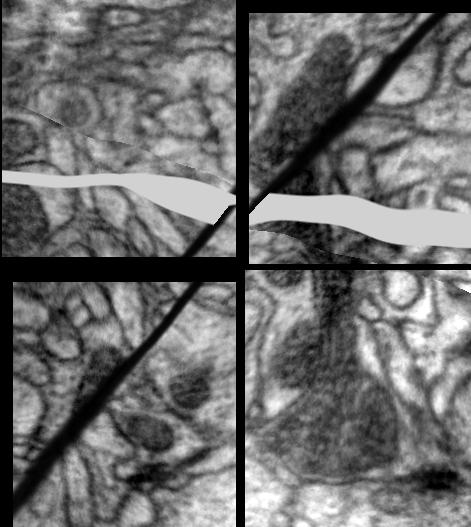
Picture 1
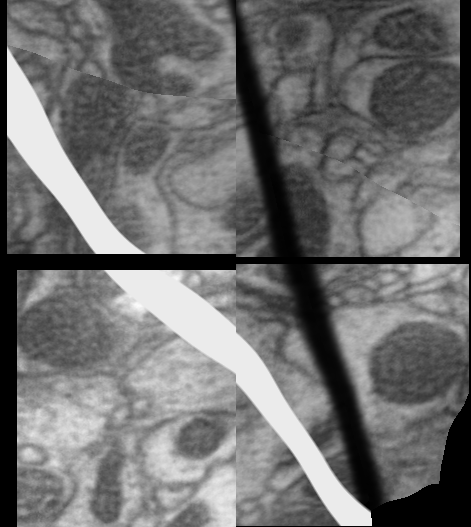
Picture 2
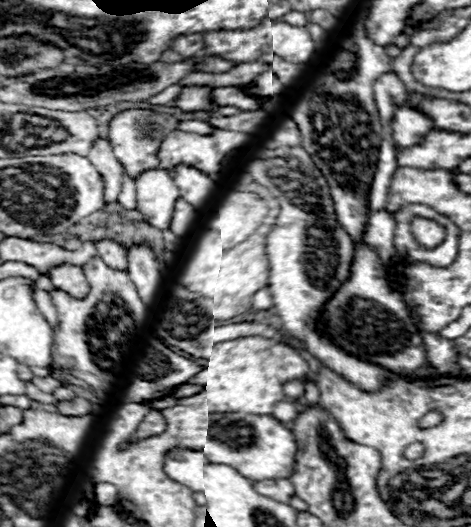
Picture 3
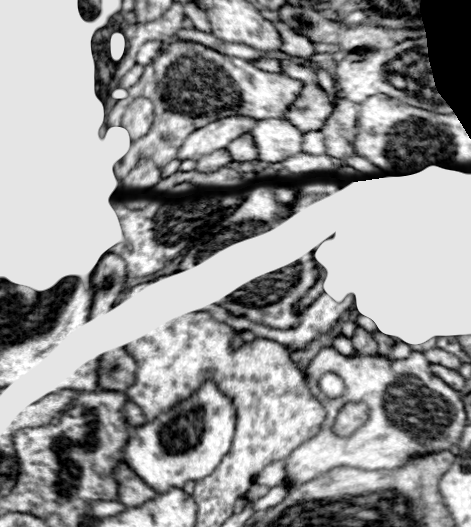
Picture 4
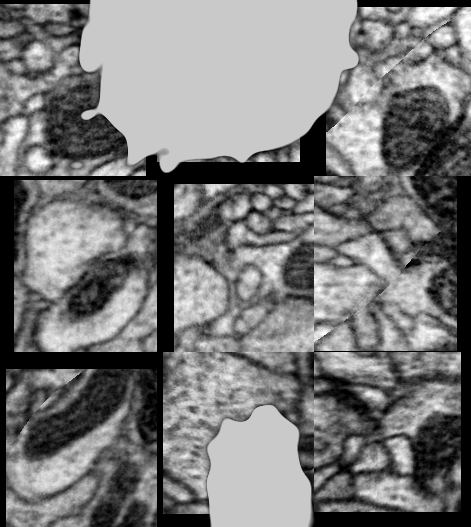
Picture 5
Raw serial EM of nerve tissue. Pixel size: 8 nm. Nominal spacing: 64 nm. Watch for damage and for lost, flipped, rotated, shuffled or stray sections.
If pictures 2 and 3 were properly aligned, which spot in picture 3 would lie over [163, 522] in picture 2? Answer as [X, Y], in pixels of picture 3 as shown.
[288, 518]

